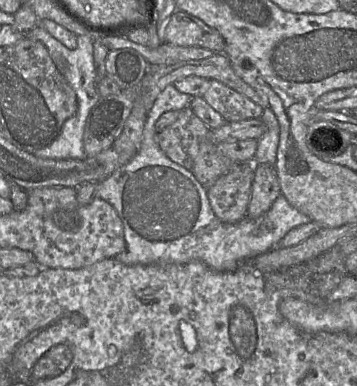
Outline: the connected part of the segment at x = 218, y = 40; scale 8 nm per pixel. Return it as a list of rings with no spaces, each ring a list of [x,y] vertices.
[[[176,10],[165,29],[165,43],[178,46],[196,46],[222,53],[223,36],[202,20],[189,13]]]

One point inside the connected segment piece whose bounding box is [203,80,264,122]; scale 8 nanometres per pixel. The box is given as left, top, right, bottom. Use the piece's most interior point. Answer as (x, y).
(233, 106)

